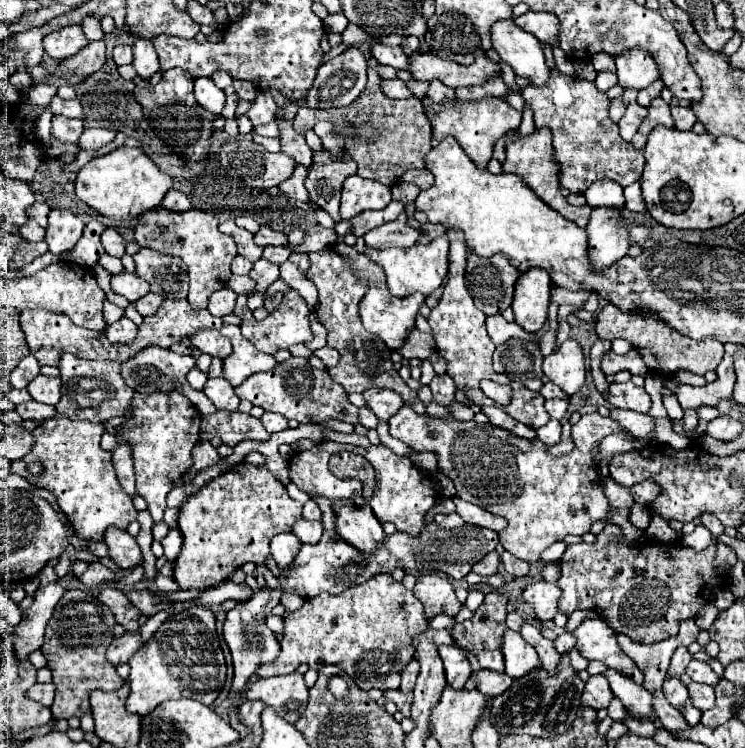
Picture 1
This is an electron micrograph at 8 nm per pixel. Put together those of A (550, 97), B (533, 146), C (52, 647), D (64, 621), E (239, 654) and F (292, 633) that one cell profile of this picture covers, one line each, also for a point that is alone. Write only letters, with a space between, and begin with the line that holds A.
A
B
C D
E
F

